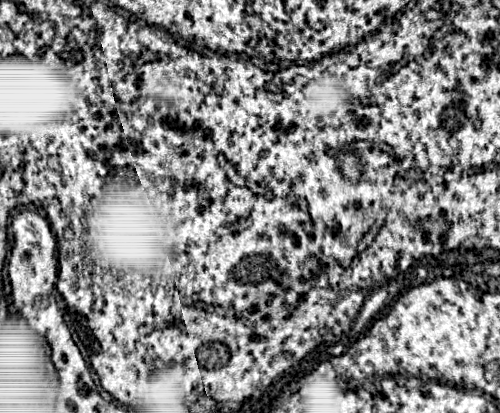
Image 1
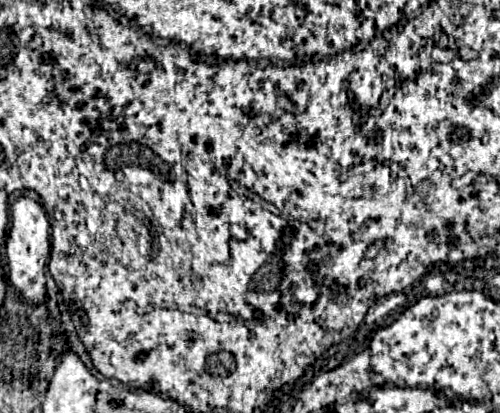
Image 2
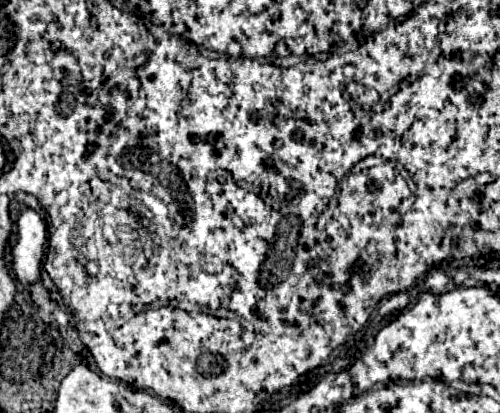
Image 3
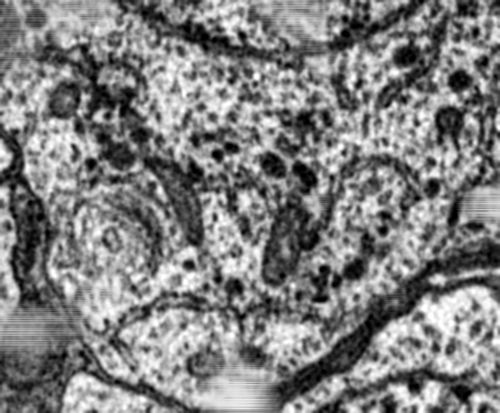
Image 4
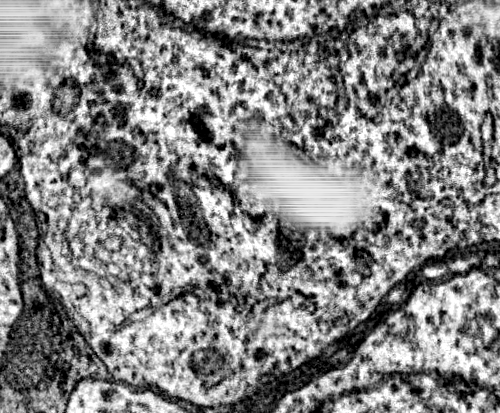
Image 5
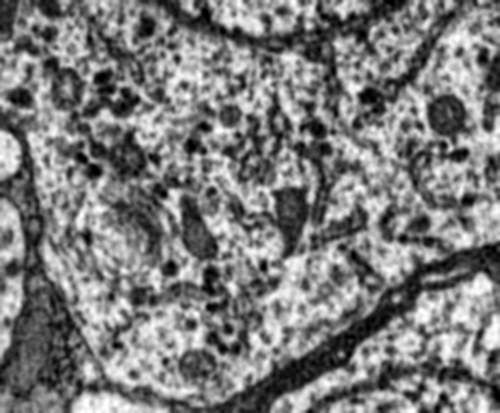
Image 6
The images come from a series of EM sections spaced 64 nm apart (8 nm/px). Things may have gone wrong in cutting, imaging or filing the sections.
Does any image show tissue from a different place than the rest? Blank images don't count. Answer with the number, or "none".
none

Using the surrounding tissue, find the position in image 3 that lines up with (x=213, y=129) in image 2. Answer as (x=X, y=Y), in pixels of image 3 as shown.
(x=217, y=132)

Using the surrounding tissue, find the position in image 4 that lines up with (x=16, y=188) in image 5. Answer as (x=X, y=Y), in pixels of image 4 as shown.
(x=22, y=185)

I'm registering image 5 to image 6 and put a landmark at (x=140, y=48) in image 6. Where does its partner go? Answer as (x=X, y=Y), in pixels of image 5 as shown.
(x=141, y=49)

